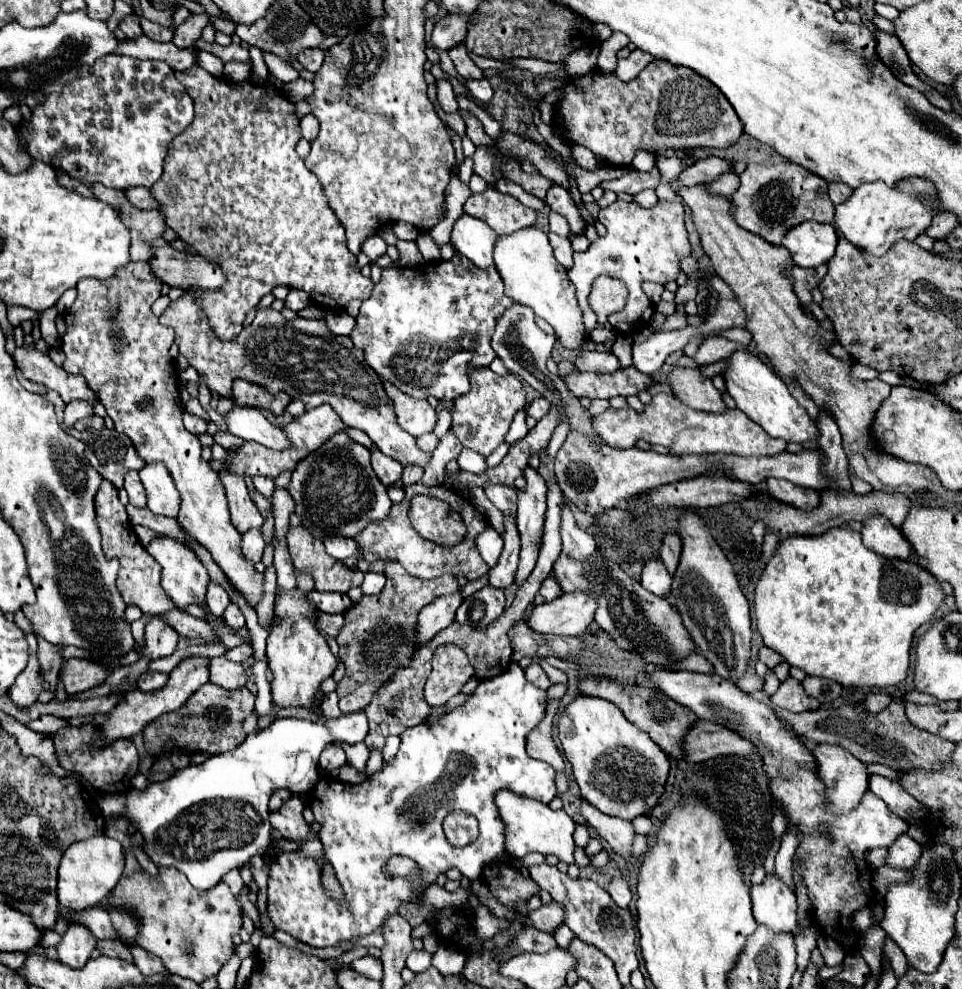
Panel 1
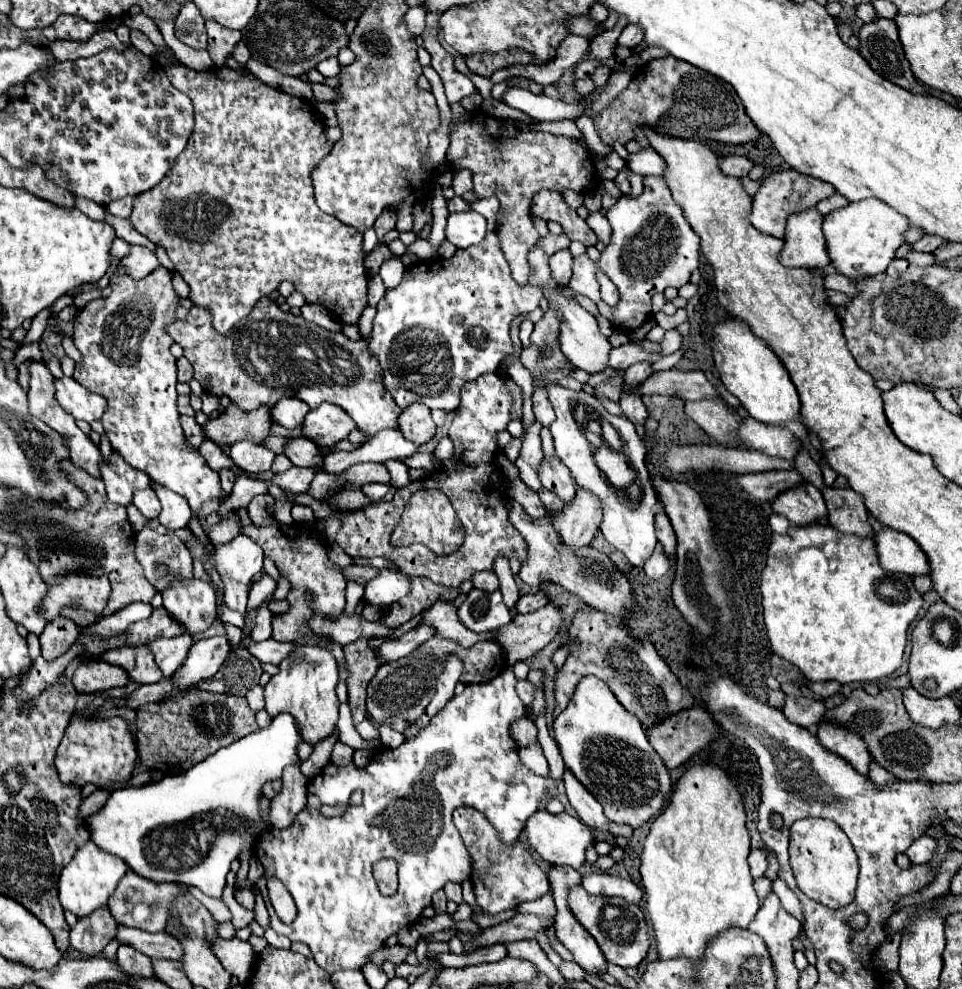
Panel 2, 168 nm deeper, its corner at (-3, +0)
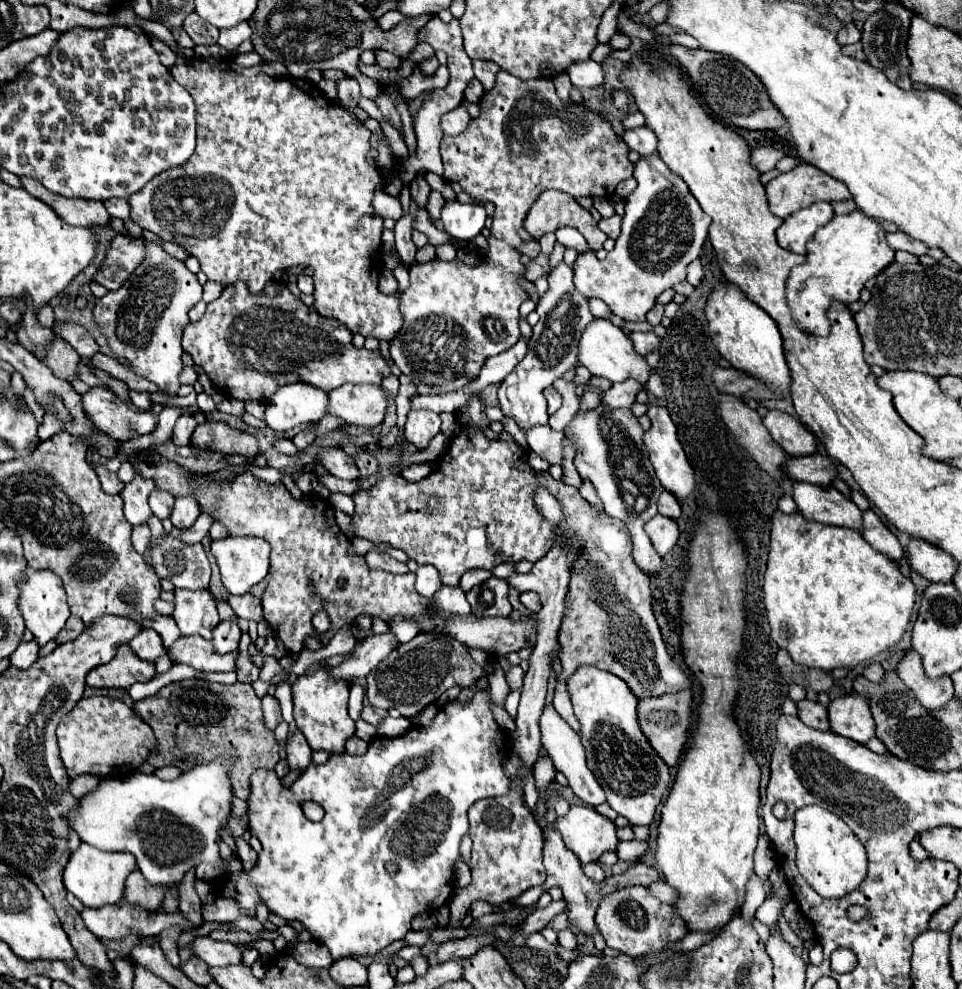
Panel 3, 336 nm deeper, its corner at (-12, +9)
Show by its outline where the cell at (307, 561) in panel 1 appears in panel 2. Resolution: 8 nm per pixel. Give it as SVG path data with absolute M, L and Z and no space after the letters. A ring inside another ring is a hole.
M350 566L344 570L344 576L350 578L350 580L356 580L360 584L366 584L368 580L376 578L380 574L378 568L372 568L372 566Z

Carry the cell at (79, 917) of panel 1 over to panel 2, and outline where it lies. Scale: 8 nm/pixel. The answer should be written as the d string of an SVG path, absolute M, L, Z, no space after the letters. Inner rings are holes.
M120 926L118 934L116 934L116 940L120 944L130 944L132 948L140 950L142 954L146 954L150 958L182 960L182 954L184 954L182 944L176 938L172 938L170 934L166 934L166 932L150 934L150 932L142 932L138 928Z

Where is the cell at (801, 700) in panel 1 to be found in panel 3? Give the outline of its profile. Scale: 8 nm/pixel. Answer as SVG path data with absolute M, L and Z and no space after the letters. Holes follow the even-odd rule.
M803 699L797 703L797 717L813 729L821 729L821 731L829 731L829 721L827 721L827 707L823 707L817 701L809 701Z

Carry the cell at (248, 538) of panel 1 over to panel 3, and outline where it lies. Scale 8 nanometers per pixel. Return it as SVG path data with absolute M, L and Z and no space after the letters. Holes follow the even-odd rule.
M225 537L211 543L221 581L231 595L245 595L265 579L271 547L261 537Z

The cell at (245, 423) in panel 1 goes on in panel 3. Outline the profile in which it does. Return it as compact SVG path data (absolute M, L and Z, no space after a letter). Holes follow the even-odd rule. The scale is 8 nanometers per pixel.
M323 447L315 459L327 469L327 473L339 479L359 479L357 465L341 447Z

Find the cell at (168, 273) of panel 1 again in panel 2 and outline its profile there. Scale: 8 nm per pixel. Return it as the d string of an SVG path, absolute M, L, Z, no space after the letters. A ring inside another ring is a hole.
M130 246L130 252L120 260L118 268L122 268L122 272L126 272L128 276L140 280L144 276L148 276L148 272L152 272L154 268L158 268L158 258L154 252L150 252L144 246Z

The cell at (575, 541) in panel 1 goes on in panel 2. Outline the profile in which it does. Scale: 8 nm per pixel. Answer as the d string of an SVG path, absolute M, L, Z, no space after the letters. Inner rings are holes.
M544 456L538 464L538 478L544 488L556 492L562 500L566 500L566 504L572 502L576 484L572 484L572 476L570 476L568 468L564 468L560 458Z

